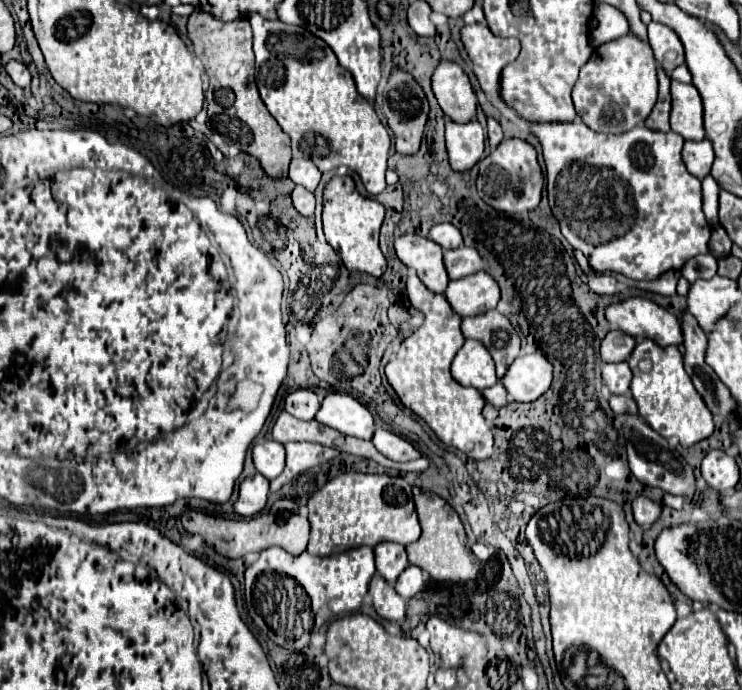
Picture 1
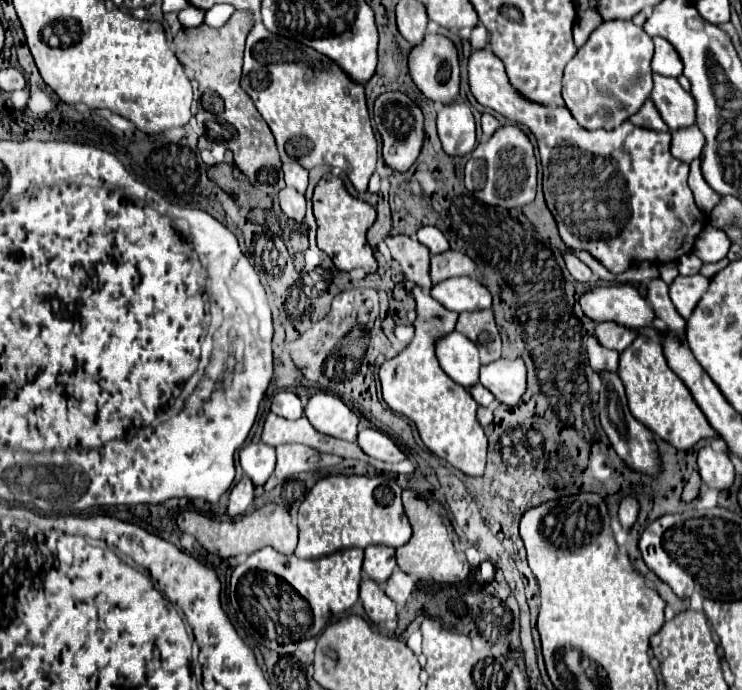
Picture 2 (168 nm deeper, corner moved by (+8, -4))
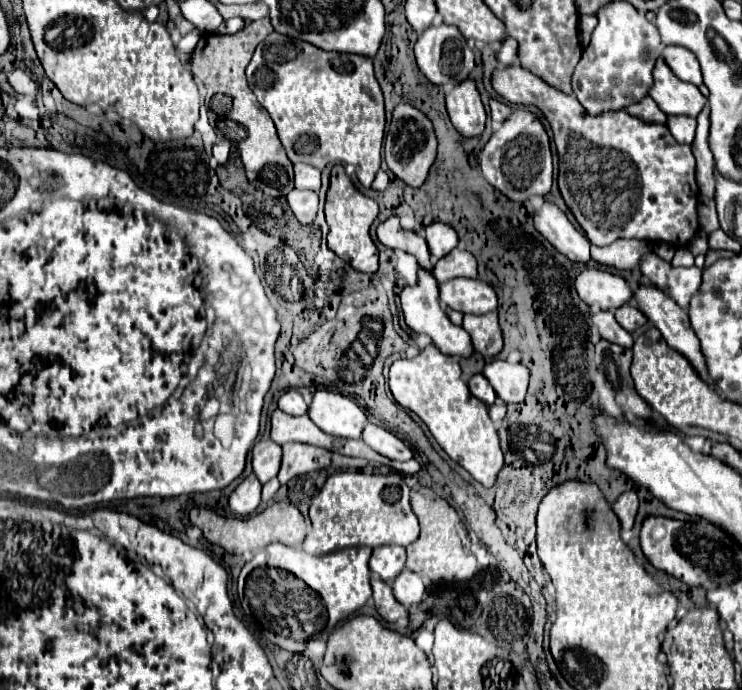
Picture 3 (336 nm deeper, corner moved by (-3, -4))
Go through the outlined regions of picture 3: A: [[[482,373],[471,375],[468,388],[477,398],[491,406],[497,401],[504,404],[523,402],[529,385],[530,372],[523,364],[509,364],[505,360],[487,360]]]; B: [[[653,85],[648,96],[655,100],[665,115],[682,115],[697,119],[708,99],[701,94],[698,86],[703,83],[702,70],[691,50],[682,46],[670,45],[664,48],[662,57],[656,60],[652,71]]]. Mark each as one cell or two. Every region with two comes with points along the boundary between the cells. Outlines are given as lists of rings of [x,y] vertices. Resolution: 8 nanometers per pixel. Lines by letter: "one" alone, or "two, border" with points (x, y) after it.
A: two, border (482, 372), (490, 386), (498, 400)
B: two, border (662, 57), (667, 66), (679, 78), (694, 83), (697, 86)

